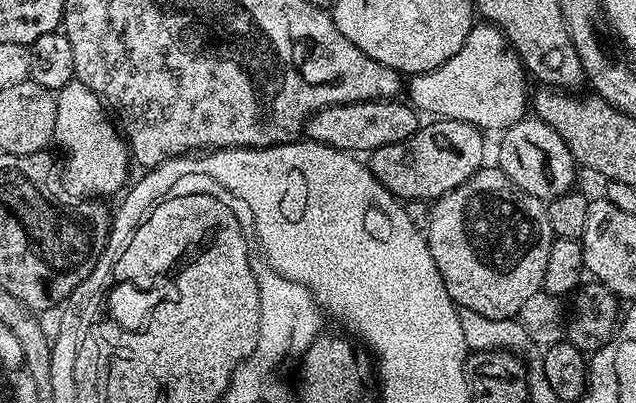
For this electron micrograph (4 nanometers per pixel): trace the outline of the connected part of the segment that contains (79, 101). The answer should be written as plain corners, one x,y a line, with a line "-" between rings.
74,79
56,93
54,131
55,144
60,144
68,156
64,185
73,193
73,198
104,199
107,198
107,193
119,194
129,184
130,150
125,138
114,124
105,102
81,81

